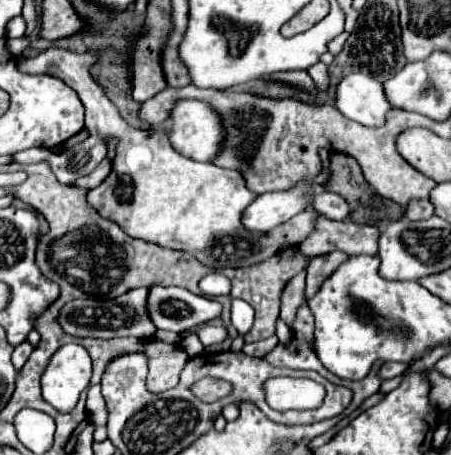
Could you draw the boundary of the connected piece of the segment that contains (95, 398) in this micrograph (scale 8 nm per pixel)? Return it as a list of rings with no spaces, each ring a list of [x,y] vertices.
[[[92,386],[92,388],[88,390],[86,410],[88,410],[90,420],[92,420],[96,426],[106,424],[106,406],[104,406],[104,398],[102,398],[98,386]]]

